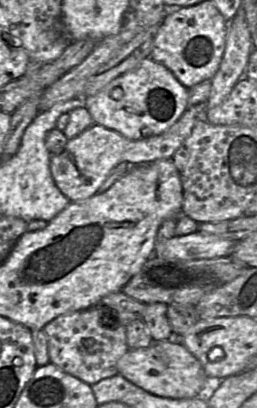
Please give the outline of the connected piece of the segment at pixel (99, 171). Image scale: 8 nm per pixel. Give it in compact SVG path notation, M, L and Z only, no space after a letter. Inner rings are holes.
M190 106L180 118L166 131L159 135L130 140L118 132L97 123L69 139L64 150L50 157L50 172L58 189L70 202L90 198L108 177L112 169L121 162L142 164L159 159L170 159L184 140L190 135L195 122L201 115L196 114Z

